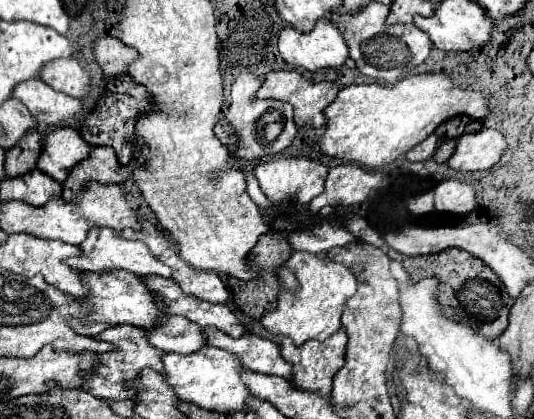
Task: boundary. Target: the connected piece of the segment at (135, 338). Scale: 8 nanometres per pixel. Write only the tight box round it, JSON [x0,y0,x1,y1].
[81,325,163,401]

